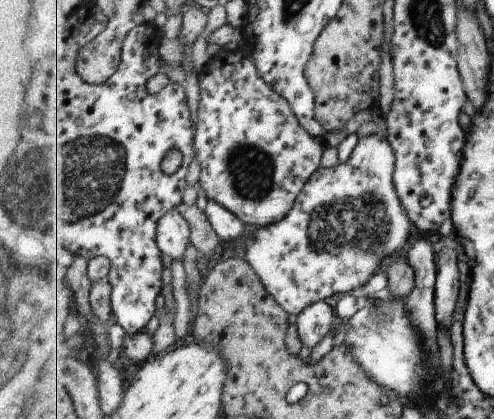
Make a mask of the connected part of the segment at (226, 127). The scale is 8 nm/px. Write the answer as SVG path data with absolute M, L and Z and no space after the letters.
M242 49L217 54L207 68L207 74L198 75L200 100L195 132L196 159L201 168L198 184L208 200L226 206L250 229L276 224L286 218L305 184L320 170L325 147L302 126L290 101L261 77L257 64L244 56Z

